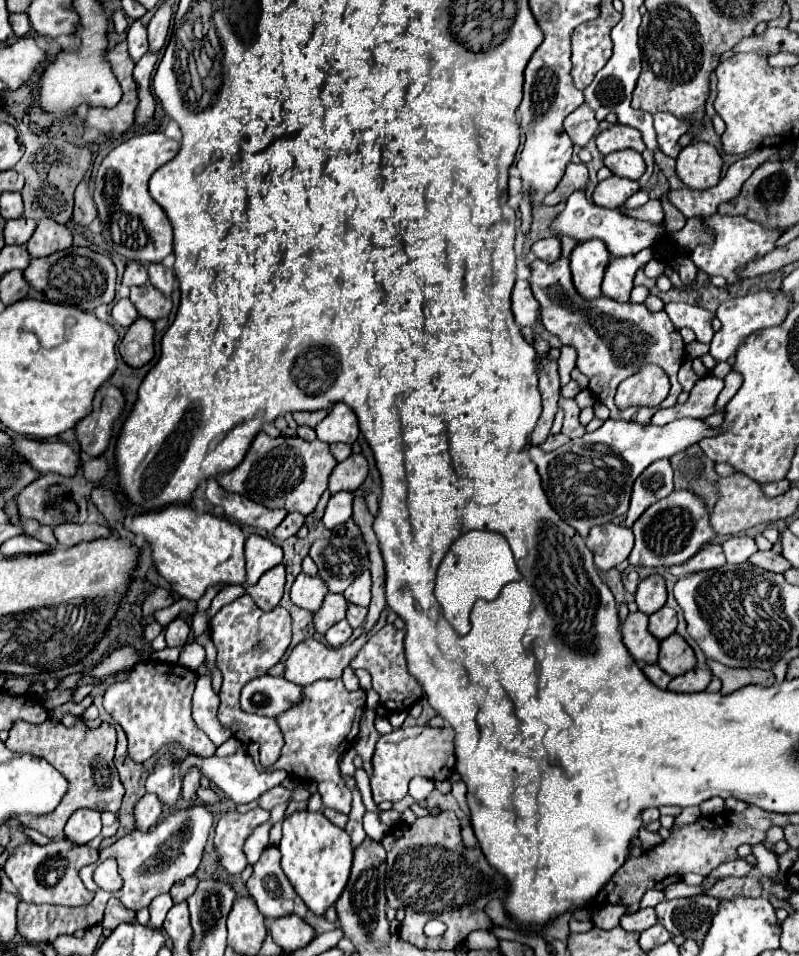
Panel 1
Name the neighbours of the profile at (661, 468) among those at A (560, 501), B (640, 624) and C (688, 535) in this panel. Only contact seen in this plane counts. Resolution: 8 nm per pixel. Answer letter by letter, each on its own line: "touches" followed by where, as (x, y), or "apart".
A: touches (637, 478)
B: apart
C: touches (650, 506)

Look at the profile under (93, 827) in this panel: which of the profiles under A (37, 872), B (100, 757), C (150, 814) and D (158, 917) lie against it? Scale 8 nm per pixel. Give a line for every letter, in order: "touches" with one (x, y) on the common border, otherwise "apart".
A: touches (75, 842)
B: touches (74, 811)
C: apart
D: apart

